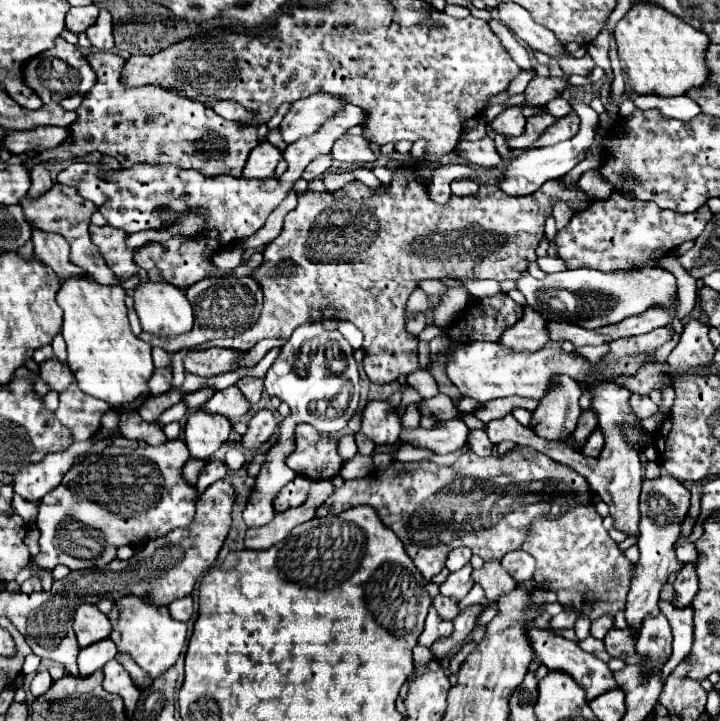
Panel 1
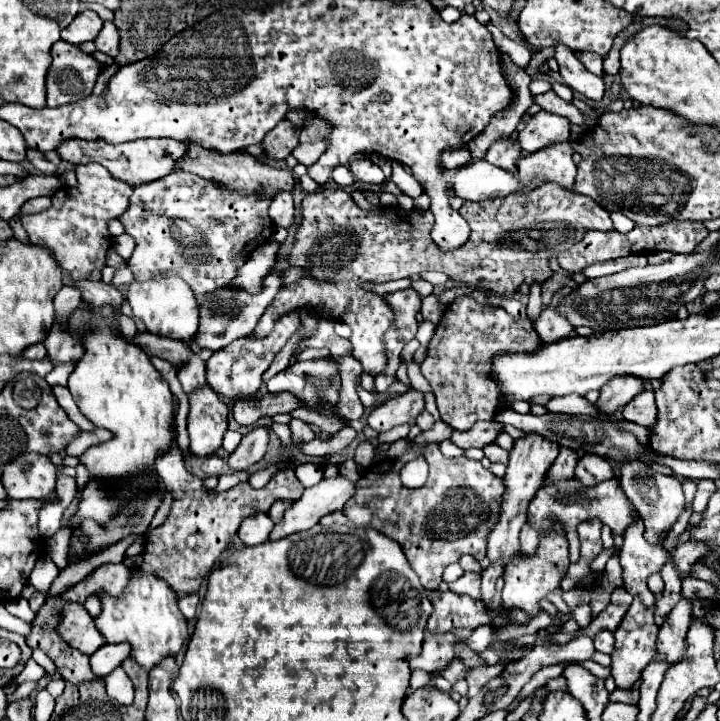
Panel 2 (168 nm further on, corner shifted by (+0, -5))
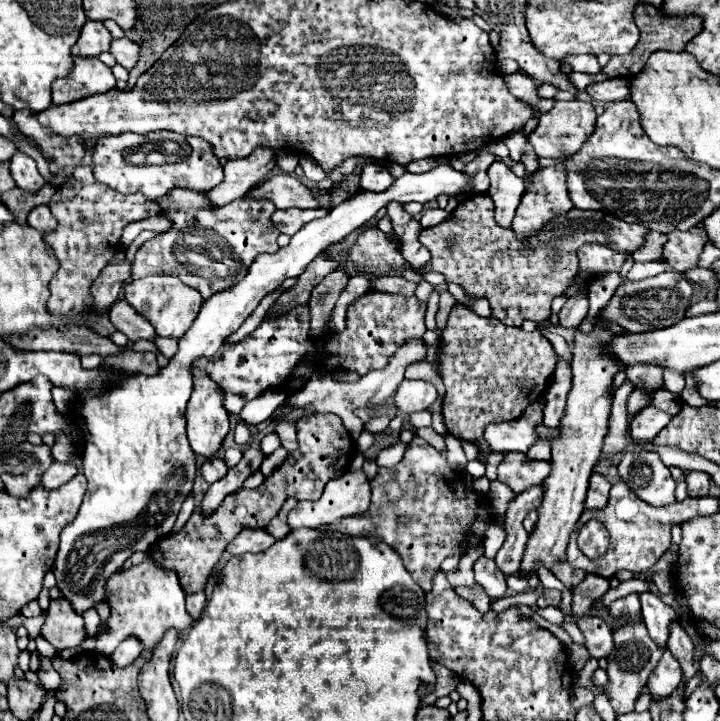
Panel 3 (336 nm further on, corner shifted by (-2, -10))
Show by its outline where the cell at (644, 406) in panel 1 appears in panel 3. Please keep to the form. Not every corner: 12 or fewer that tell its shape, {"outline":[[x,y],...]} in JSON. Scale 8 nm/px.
{"outline":[[655,406],[631,418],[635,442],[653,440],[671,416]]}

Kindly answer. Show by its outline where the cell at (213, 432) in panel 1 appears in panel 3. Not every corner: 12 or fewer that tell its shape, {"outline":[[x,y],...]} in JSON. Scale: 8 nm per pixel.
{"outline":[[199,368],[187,402],[187,438],[211,458],[229,432],[223,392]]}

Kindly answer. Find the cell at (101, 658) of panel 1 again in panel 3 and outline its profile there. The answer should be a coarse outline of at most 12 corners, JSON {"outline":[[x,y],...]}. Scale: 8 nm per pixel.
{"outline":[[127,638],[109,656],[115,666],[133,664],[143,646]]}

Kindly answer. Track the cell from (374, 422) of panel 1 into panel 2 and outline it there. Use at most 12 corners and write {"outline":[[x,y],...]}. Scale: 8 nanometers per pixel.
{"outline":[[409,389],[369,415],[385,433],[425,409],[423,393]]}

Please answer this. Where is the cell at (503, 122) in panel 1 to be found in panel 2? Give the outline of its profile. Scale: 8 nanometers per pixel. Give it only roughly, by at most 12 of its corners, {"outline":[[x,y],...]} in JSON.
{"outline":[[497,139],[487,151],[487,161],[517,173],[519,143]]}

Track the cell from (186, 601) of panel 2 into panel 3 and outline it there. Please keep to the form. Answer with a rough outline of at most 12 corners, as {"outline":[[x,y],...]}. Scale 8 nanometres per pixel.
{"outline":[[189,594],[185,598],[187,612],[193,620],[199,620],[205,594]]}

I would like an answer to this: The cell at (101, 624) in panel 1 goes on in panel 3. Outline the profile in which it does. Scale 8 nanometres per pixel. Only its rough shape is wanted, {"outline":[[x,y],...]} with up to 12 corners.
{"outline":[[63,596],[51,600],[41,634],[59,650],[87,638]]}

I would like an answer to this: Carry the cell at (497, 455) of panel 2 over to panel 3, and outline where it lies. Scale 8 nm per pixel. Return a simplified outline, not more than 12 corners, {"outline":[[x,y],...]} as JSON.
{"outline":[[507,452],[499,464],[499,480],[515,494],[541,484],[549,462],[527,460]]}

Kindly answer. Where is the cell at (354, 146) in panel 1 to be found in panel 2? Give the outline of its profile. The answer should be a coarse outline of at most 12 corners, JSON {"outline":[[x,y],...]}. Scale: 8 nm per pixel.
{"outline":[[367,157],[349,165],[357,179],[381,185],[385,179],[381,167]]}

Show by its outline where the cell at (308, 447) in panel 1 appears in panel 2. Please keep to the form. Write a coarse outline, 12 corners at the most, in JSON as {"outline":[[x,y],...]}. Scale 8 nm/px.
{"outline":[[291,419],[293,443],[313,441],[315,433],[301,419]]}

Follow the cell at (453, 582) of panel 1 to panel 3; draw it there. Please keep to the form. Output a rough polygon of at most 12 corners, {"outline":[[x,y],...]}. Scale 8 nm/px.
{"outline":[[479,584],[457,586],[455,592],[479,612],[491,608],[491,598]]}

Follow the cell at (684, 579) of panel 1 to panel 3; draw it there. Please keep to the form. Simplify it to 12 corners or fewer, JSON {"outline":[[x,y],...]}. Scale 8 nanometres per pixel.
{"outline":[[665,650],[647,682],[653,698],[669,696],[683,672]]}

